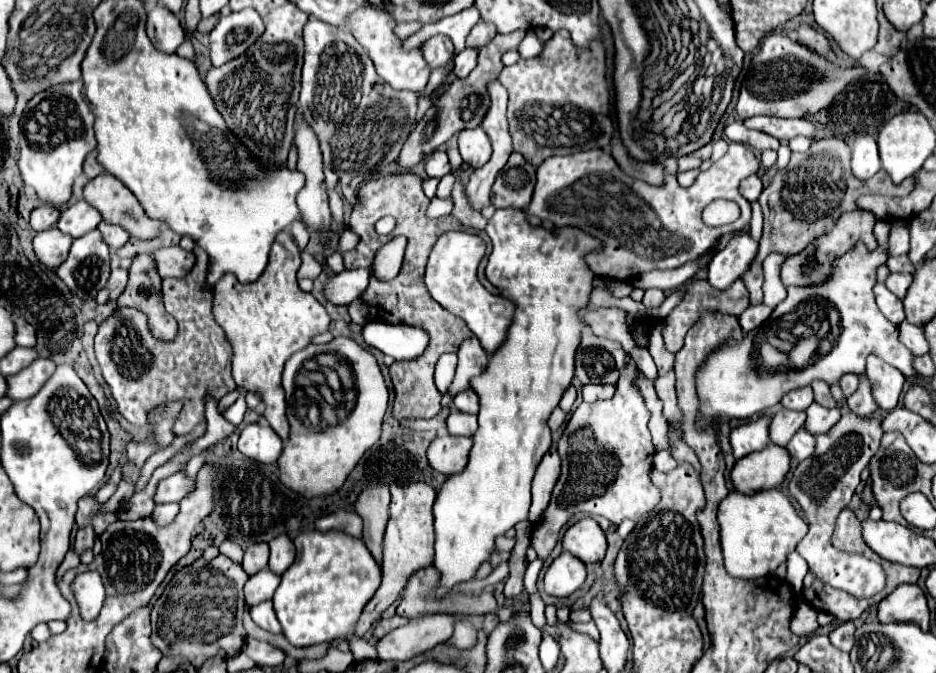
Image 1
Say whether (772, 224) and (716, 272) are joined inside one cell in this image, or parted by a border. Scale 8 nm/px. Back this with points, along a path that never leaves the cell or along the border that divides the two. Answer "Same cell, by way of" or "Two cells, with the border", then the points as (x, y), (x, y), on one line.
Two cells, with the border (741, 279), (741, 277), (748, 270), (750, 270), (751, 265), (753, 264), (753, 261), (755, 260), (757, 253), (759, 252), (759, 242)

